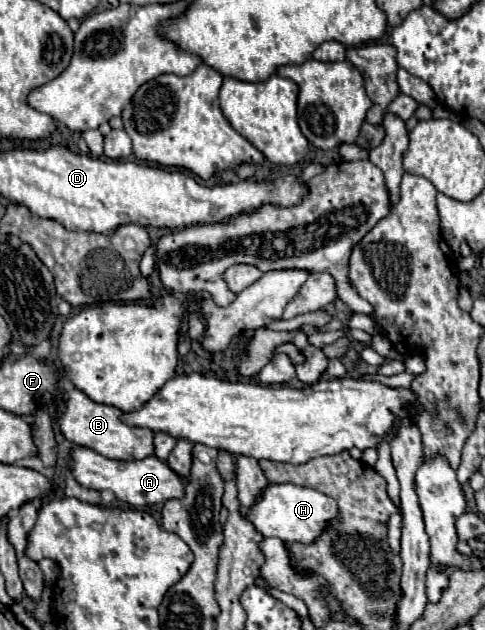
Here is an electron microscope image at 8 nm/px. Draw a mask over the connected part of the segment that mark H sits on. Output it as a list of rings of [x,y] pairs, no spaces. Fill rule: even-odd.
[[[284,483],[284,485],[268,485],[262,493],[262,499],[254,503],[248,513],[248,521],[264,535],[264,537],[278,537],[286,543],[314,543],[330,523],[338,519],[338,503],[320,491]]]

